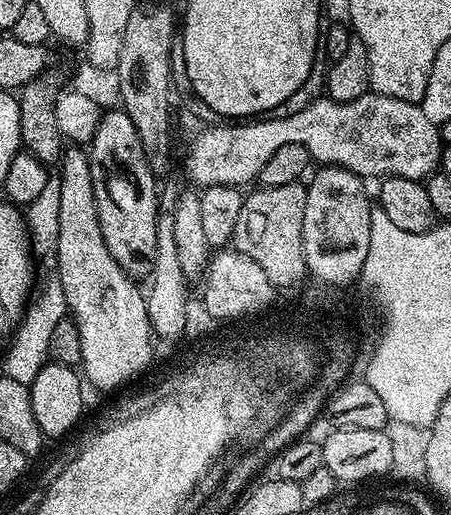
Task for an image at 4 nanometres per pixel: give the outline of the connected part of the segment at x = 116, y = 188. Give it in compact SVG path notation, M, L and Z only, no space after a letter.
M110 109L98 122L94 138L88 144L90 156L90 172L92 173L92 189L96 201L96 213L100 217L100 233L104 233L104 245L108 245L108 253L116 257L120 269L130 274L130 278L138 281L141 275L149 276L154 270L154 258L157 251L157 223L160 212L158 205L158 183L156 174L149 167L144 155L144 147L136 131L132 118L123 109Z

